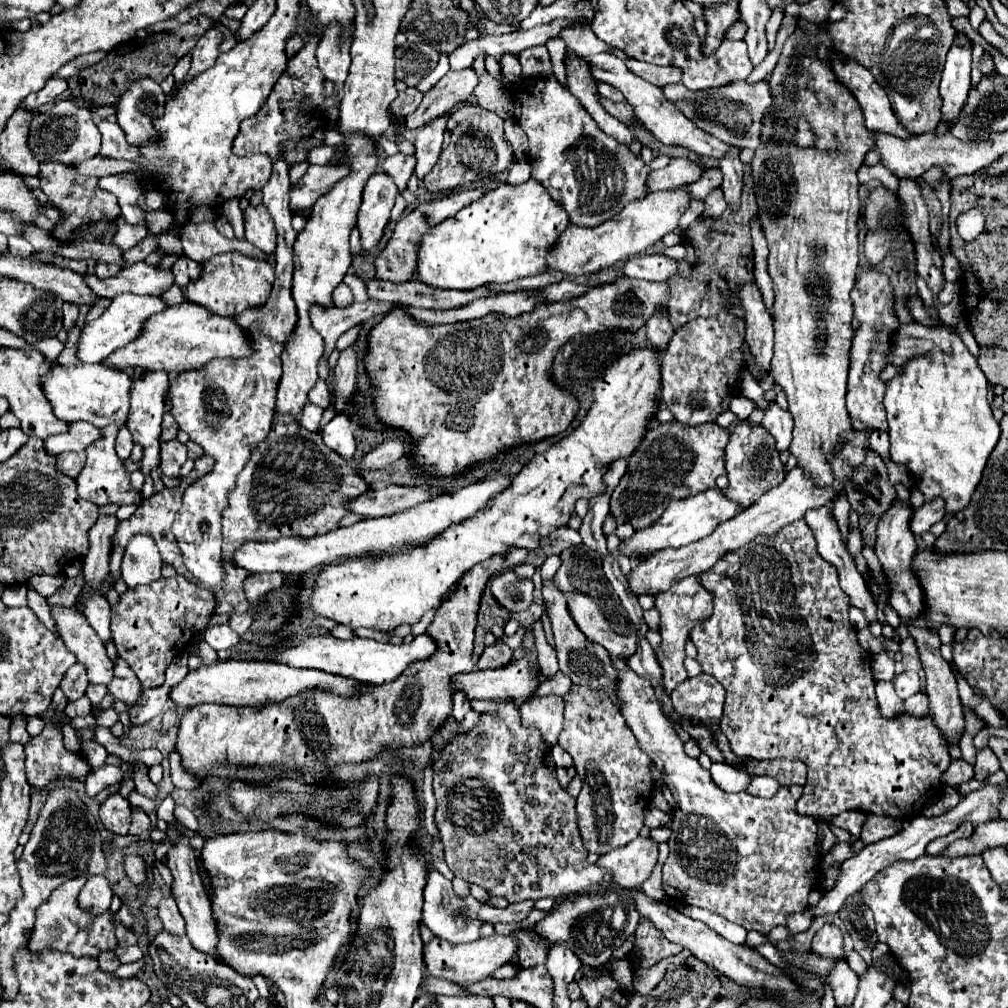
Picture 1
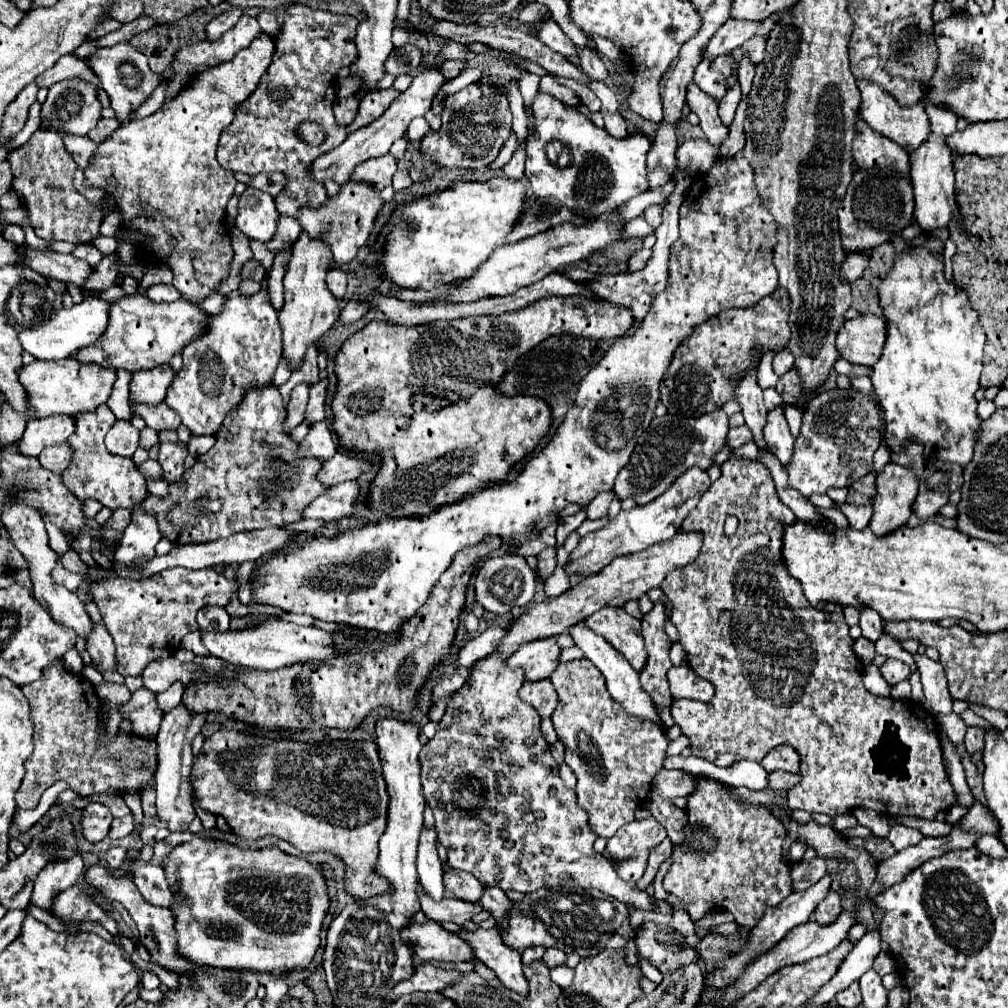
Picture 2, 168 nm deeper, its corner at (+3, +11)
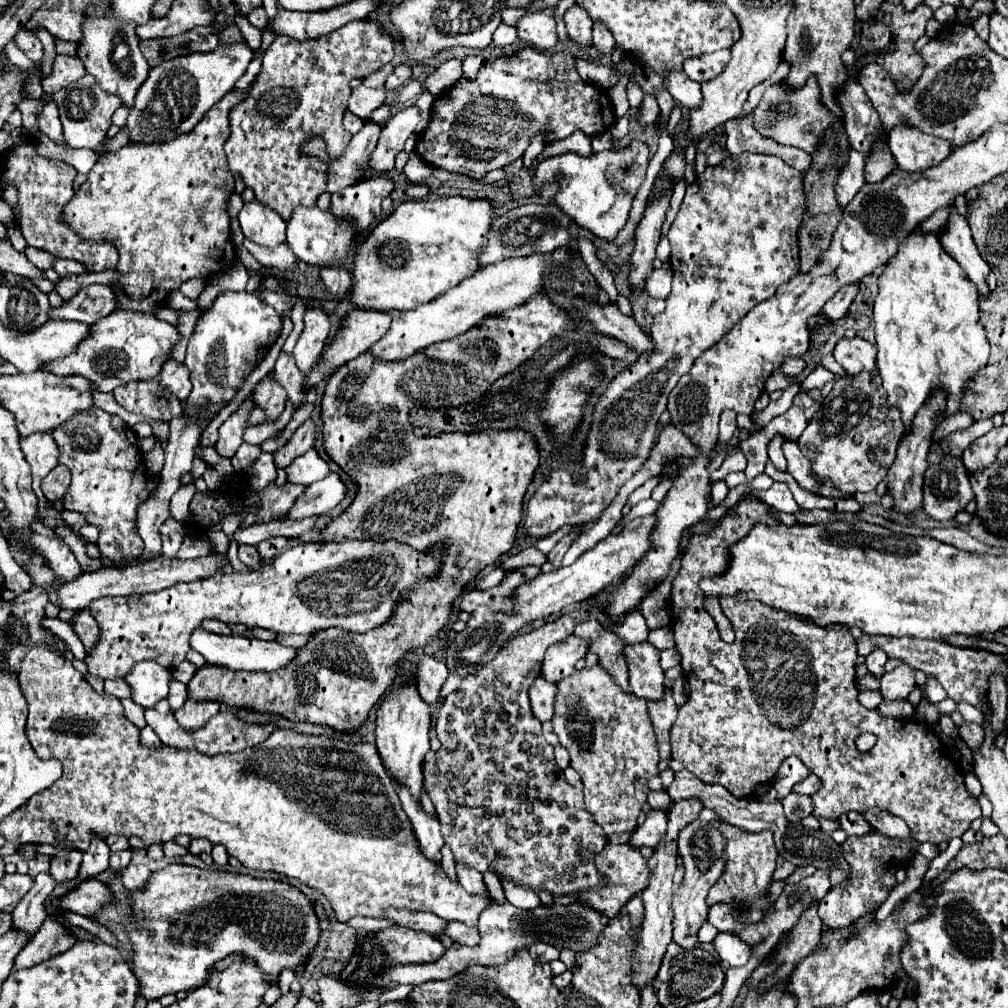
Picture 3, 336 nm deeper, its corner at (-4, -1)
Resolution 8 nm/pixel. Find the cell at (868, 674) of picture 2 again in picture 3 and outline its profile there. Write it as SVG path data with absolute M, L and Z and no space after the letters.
M860 691L858 697L860 697L860 703L866 709L876 709L880 705L880 701L882 701L882 697L880 697L878 691Z

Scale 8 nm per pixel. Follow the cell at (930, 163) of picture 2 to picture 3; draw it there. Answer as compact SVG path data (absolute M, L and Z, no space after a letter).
M950 205L950 209L952 209L952 215L946 223L946 233L942 233L942 237L940 237L942 247L948 255L952 255L952 259L956 263L960 263L964 275L976 285L978 295L988 297L990 289L988 289L986 277L990 273L990 267L980 257L980 253L976 249L976 243L972 239L970 227L968 227L968 221L962 215L956 213L954 205Z

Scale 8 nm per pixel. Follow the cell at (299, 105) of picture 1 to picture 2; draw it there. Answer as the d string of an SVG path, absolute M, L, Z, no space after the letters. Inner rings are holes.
M293 3L285 9L285 21L283 21L283 33L275 39L277 53L273 57L273 63L269 65L267 73L261 77L257 91L237 107L235 119L225 131L221 133L219 139L219 149L217 149L217 159L221 167L229 171L241 171L249 175L259 175L259 173L273 173L273 171L283 171L287 173L289 181L285 189L277 195L277 211L281 215L291 215L295 217L301 207L321 207L325 199L329 199L325 187L315 181L309 173L307 167L313 163L315 157L331 151L333 147L341 145L341 141L347 137L345 127L339 127L333 117L333 101L335 101L335 75L341 67L349 67L355 57L355 27L357 19L353 15L331 15L327 11L311 9L307 5ZM303 121L315 121L323 127L325 131L325 141L317 147L307 145L299 137L299 125Z

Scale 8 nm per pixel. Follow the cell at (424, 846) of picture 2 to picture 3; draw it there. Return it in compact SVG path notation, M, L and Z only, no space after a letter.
M392 777L394 785L396 785L396 791L398 791L398 797L402 801L402 807L406 811L406 815L410 817L412 821L412 827L414 827L414 833L420 841L420 849L422 853L432 859L434 863L440 863L440 849L444 845L444 839L440 835L440 823L434 815L426 813L422 809L422 805L412 797L412 793L408 791L408 787L404 787L402 783L398 783L394 777Z

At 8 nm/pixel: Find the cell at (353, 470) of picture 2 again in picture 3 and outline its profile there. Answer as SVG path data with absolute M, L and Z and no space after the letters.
M330 473L322 481L308 485L304 495L300 495L300 499L296 499L296 503L292 505L292 511L288 511L288 515L282 515L280 519L306 519L328 513L344 499L344 493L346 487L340 477L336 473Z

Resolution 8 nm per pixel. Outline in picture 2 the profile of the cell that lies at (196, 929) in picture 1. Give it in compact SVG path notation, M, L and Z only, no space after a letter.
M177 705L169 713L163 715L159 733L157 733L157 759L159 767L155 771L155 783L157 783L157 815L165 819L167 829L171 833L185 831L195 817L193 805L191 805L191 779L189 771L193 767L193 753L191 753L191 741L195 735L201 733L201 727L205 725L207 715L191 715L183 705Z

